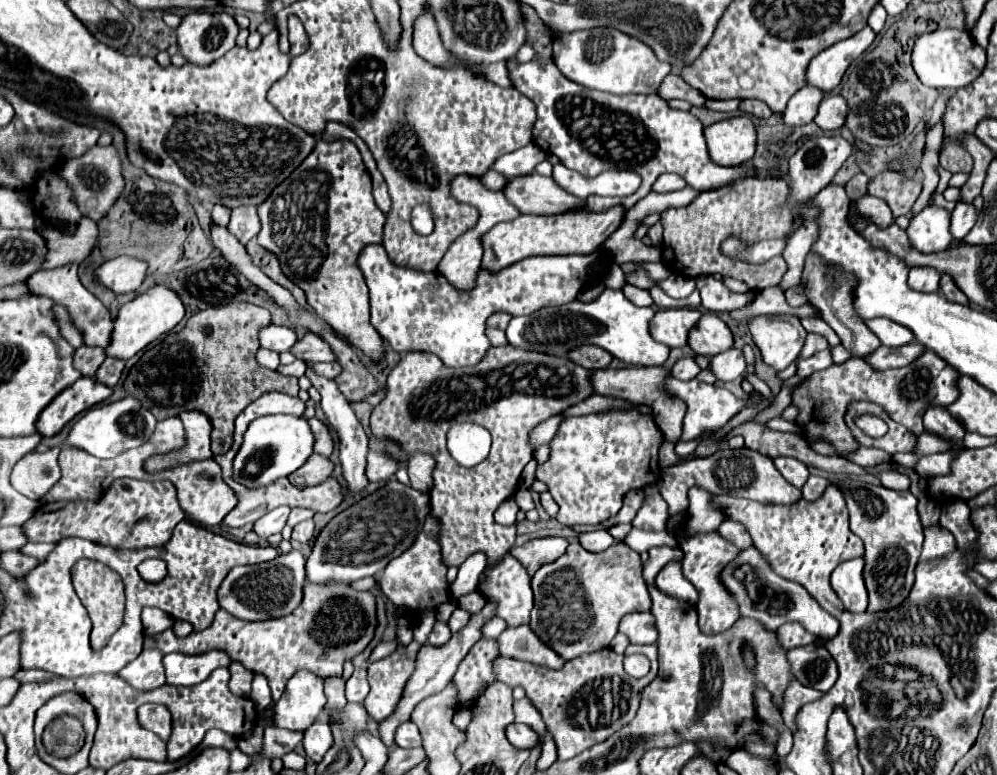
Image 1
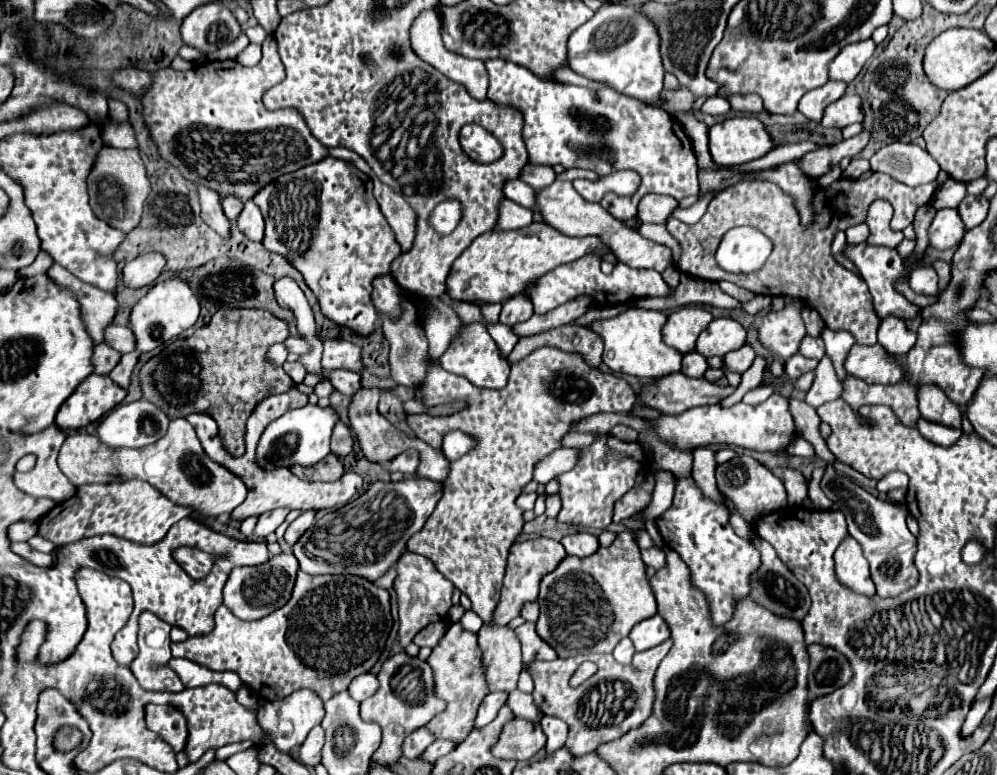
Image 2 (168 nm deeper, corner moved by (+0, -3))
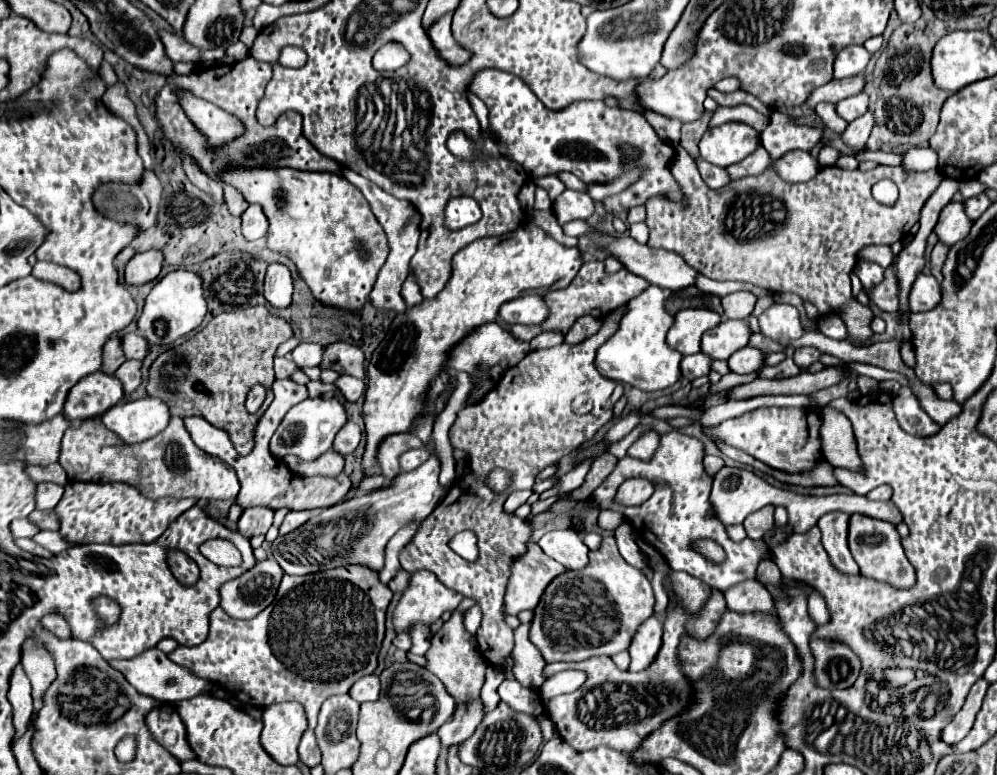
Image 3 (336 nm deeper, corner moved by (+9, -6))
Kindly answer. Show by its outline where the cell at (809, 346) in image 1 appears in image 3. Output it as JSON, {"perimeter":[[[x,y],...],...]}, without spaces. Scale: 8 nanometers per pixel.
{"perimeter":[[[806,346],[806,348],[798,348],[798,350],[794,350],[794,354],[792,354],[796,366],[800,366],[802,370],[804,370],[806,366],[810,366],[812,362],[816,362],[818,356],[820,356],[820,350],[808,348],[808,346]]]}

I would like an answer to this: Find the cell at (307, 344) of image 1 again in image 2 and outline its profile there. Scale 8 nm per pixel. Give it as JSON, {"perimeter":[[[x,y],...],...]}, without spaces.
{"perimeter":[[[331,339],[323,341],[325,351],[323,351],[323,369],[333,371],[333,369],[349,369],[349,371],[361,371],[363,361],[361,361],[361,347],[343,339]]]}

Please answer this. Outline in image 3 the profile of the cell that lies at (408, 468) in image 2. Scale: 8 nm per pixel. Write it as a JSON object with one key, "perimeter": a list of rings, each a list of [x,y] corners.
{"perimeter":[[[418,448],[418,450],[408,450],[400,456],[400,470],[402,472],[410,472],[414,468],[418,468],[420,464],[424,464],[430,458],[430,452],[426,448]]]}

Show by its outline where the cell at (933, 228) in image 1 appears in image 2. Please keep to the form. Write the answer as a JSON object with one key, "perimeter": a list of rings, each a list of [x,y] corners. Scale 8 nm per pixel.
{"perimeter":[[[941,209],[937,211],[931,227],[929,227],[929,245],[933,249],[951,249],[957,247],[965,235],[965,225],[957,213],[957,209]]]}

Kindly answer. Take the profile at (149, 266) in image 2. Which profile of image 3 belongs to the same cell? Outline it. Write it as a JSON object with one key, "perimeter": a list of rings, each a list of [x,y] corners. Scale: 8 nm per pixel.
{"perimeter":[[[148,250],[142,254],[136,254],[126,264],[126,284],[146,284],[158,278],[162,270],[162,252],[160,250]]]}

